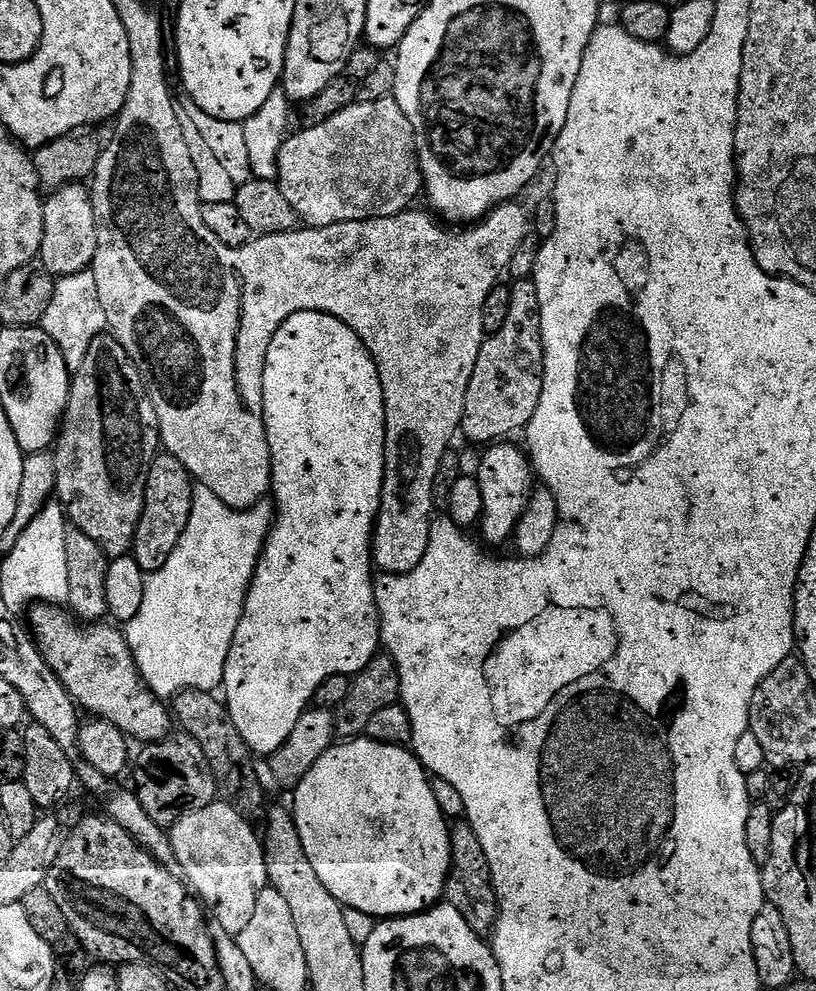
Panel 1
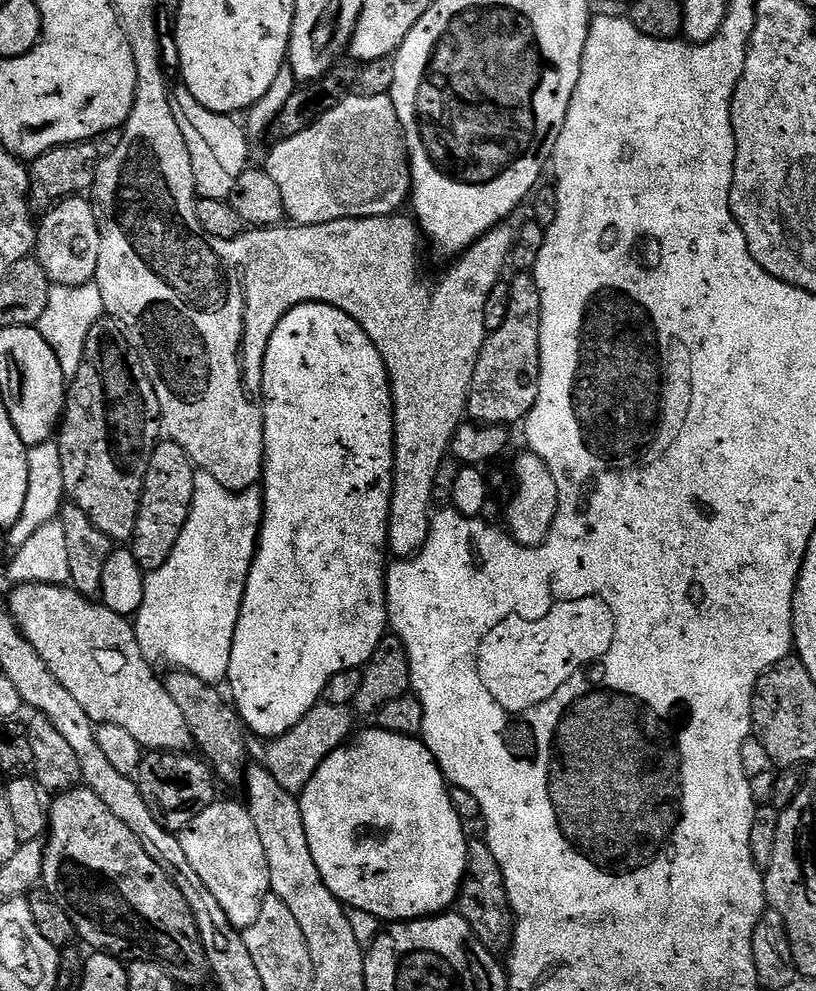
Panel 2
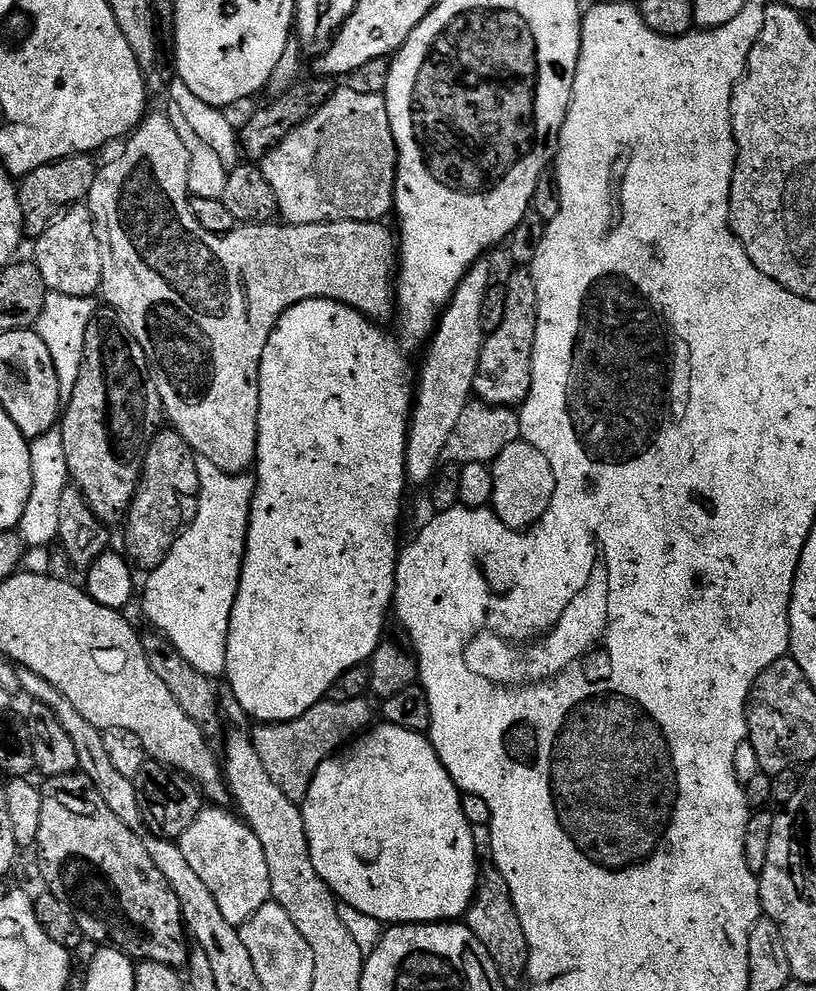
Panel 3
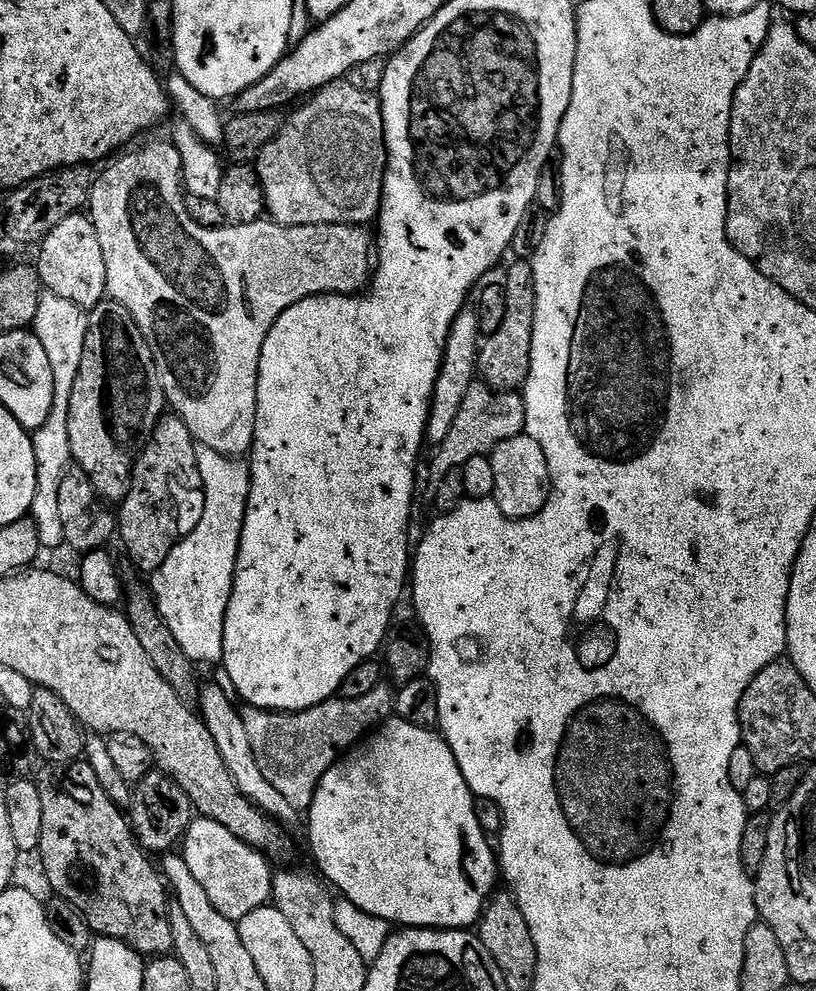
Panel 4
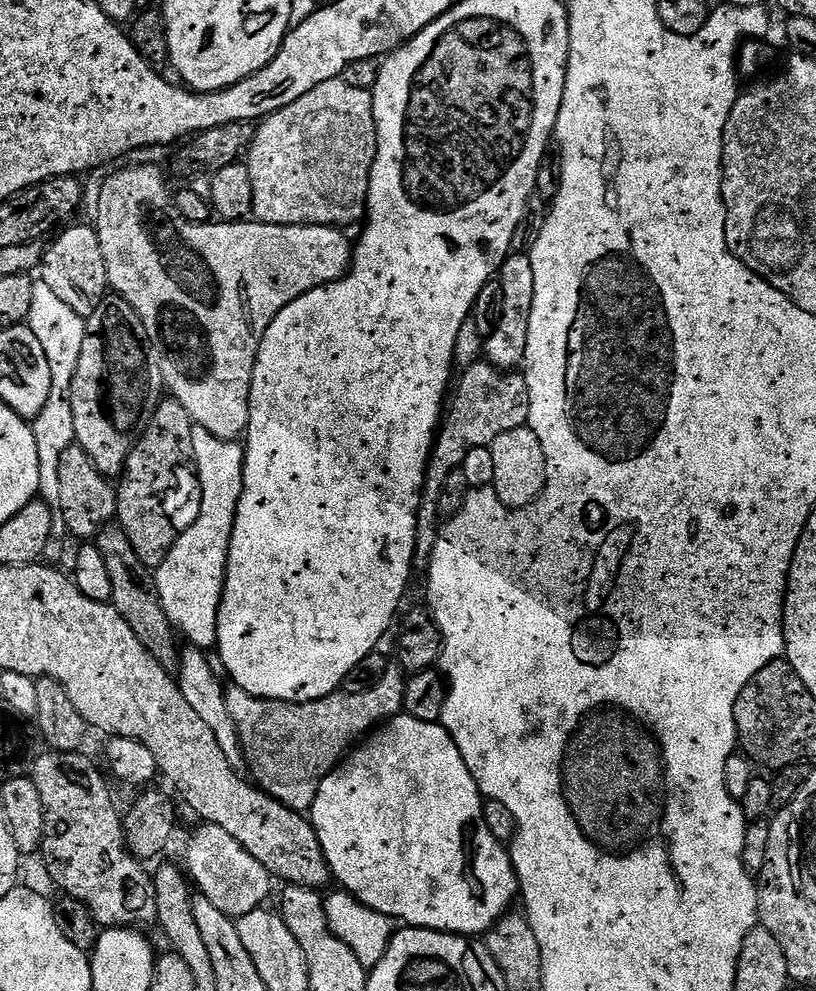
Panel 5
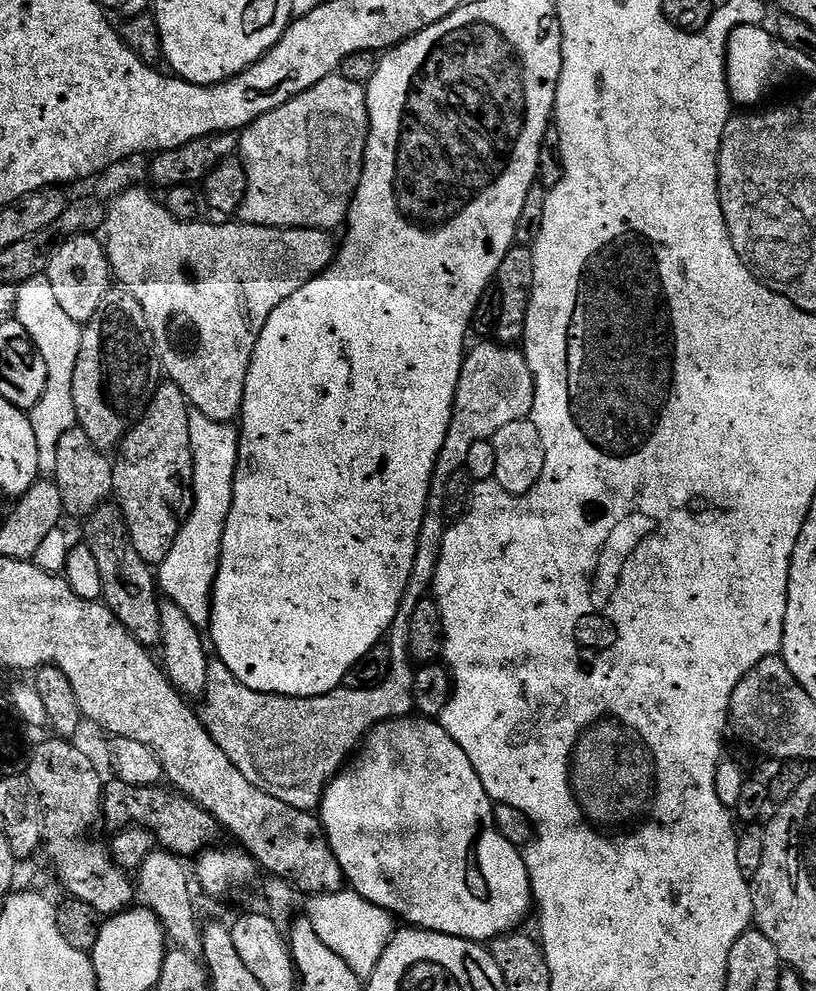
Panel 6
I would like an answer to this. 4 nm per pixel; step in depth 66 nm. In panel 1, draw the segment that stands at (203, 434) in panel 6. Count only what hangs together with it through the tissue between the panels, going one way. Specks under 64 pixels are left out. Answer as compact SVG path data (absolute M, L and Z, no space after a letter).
M205 484L193 487L190 522L186 522L186 530L178 546L174 546L174 554L170 554L166 566L145 579L142 607L126 624L134 662L144 685L154 695L175 698L180 692L189 690L215 693L223 685L226 658L230 654L238 622L244 613L244 603L275 518L276 510L271 499L265 498L252 508L231 508Z

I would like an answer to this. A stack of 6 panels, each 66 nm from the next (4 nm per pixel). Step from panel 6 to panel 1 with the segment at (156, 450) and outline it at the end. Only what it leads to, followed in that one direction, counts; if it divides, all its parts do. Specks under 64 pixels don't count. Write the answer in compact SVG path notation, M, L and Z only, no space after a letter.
M160 454L152 461L146 482L142 518L138 522L138 530L130 553L144 573L151 574L162 570L162 566L166 566L170 554L174 554L174 546L178 546L178 542L186 530L186 522L190 522L193 487L192 476L186 470L186 466L182 466L182 462L178 462L178 458Z

